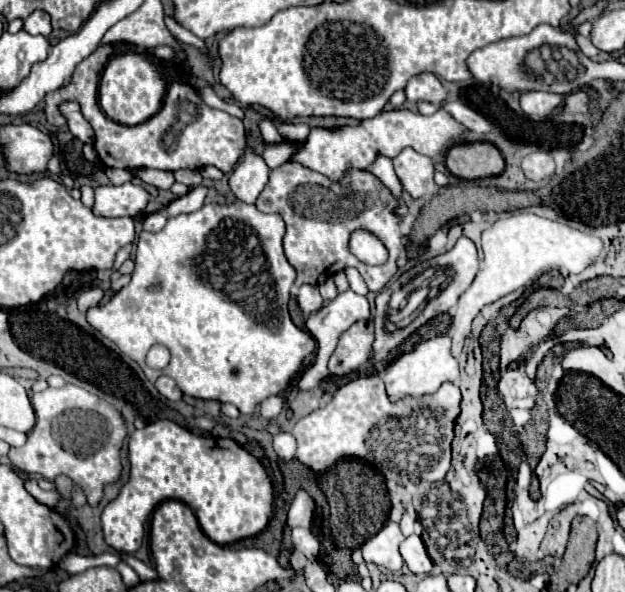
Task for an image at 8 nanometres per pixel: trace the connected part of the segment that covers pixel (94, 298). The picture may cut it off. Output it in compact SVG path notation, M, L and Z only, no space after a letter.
M91 288L91 290L85 290L81 296L79 296L79 310L89 310L89 308L93 308L93 306L97 306L99 302L101 302L101 298L103 298L103 290L101 288Z

